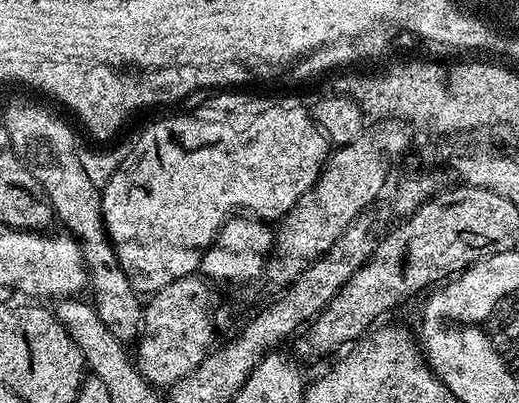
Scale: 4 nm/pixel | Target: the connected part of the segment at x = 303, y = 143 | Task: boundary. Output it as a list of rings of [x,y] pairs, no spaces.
[[[262,96],[258,104],[250,104],[247,108],[202,108],[198,116],[170,116],[167,120],[158,120],[150,124],[138,136],[138,141],[133,141],[133,148],[128,158],[108,178],[105,185],[100,188],[102,193],[102,220],[106,224],[106,234],[114,246],[114,253],[119,266],[124,270],[128,282],[139,294],[153,294],[170,282],[185,276],[195,275],[201,269],[202,255],[212,246],[218,236],[219,230],[225,226],[231,216],[238,213],[253,214],[260,220],[278,222],[286,216],[293,206],[300,200],[300,196],[313,186],[322,172],[332,152],[332,145],[318,128],[311,109],[306,108],[298,100],[286,96],[283,100],[273,100],[270,96]]]

